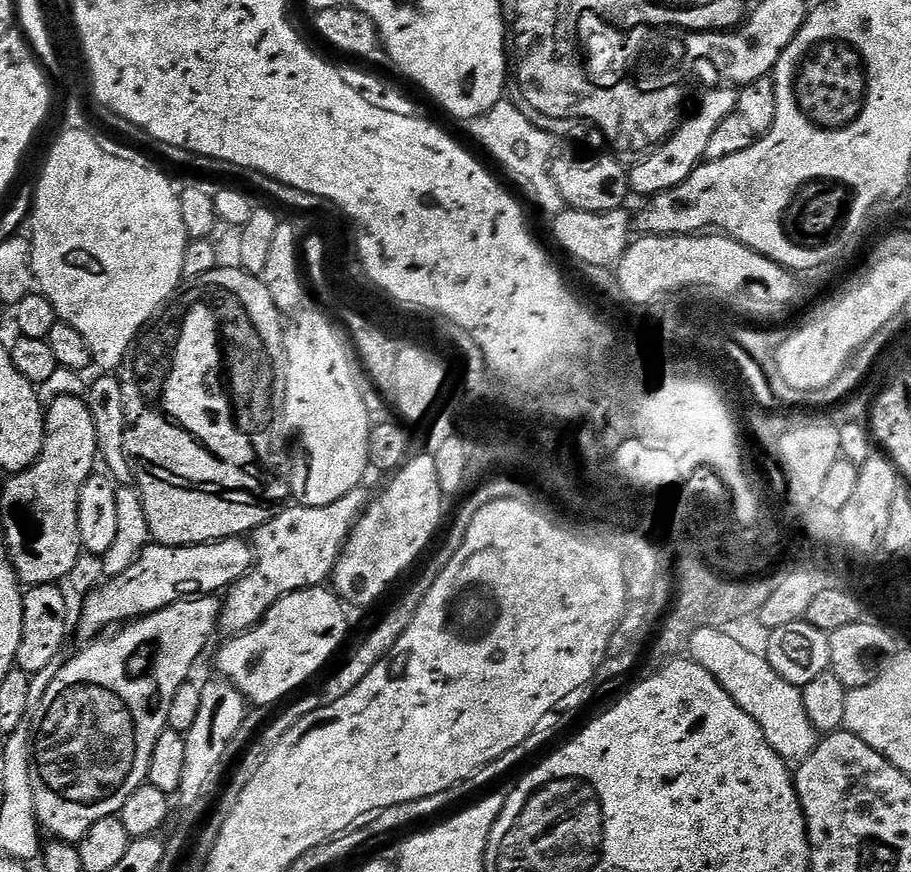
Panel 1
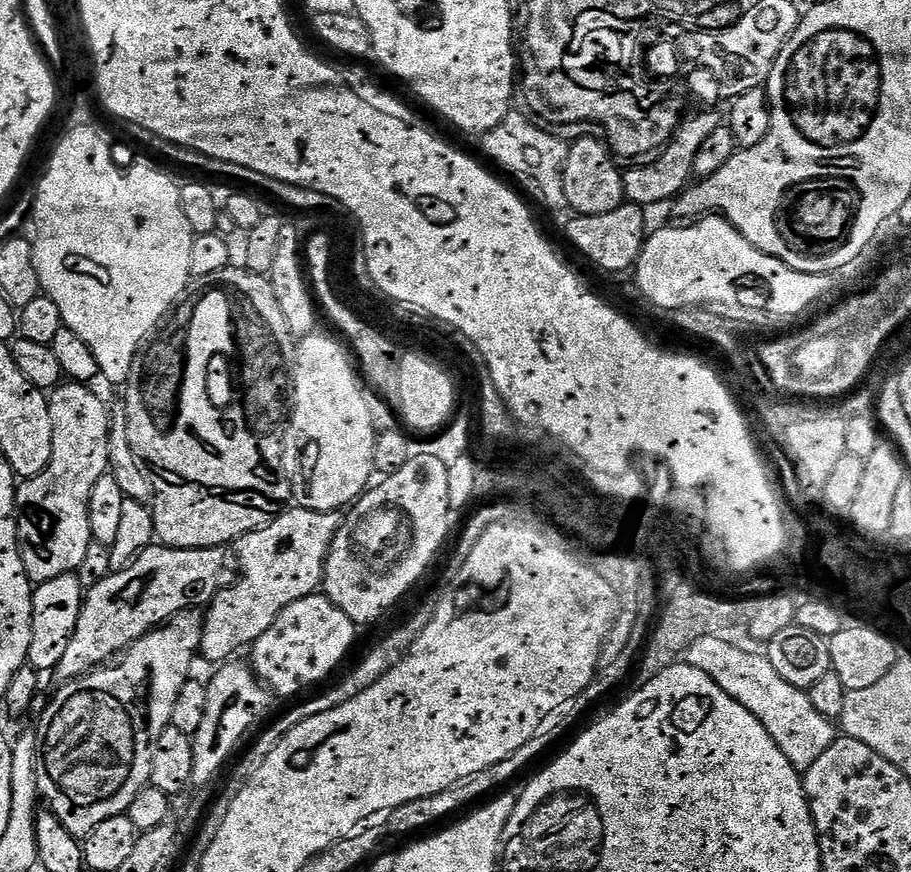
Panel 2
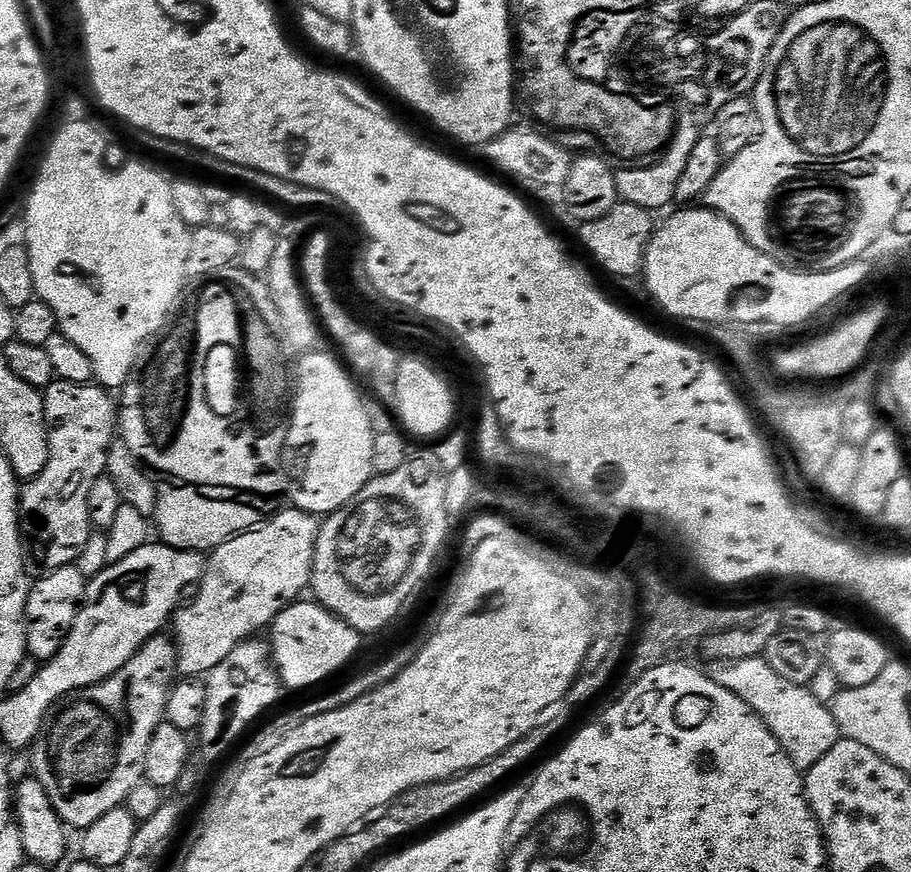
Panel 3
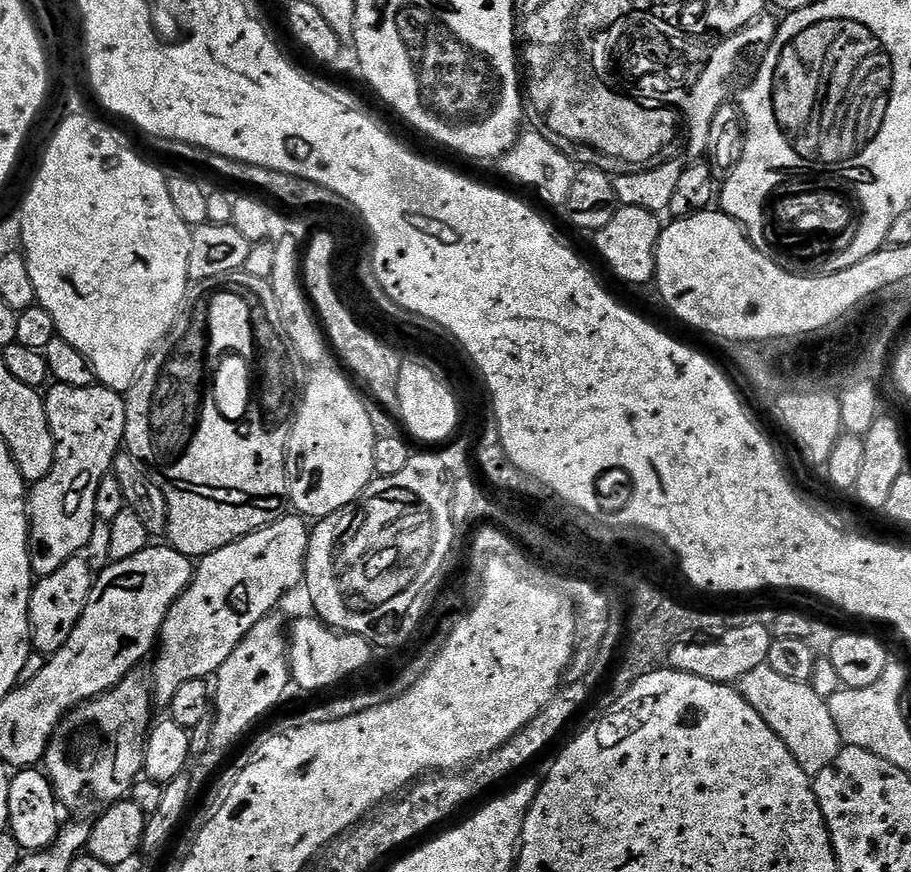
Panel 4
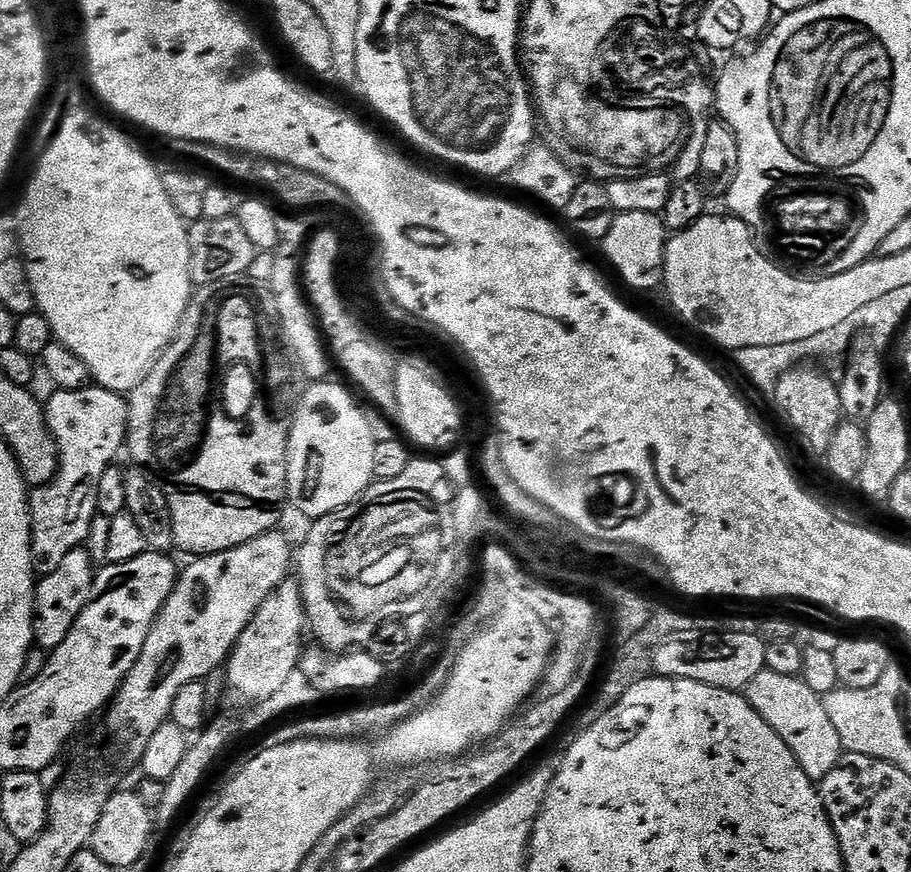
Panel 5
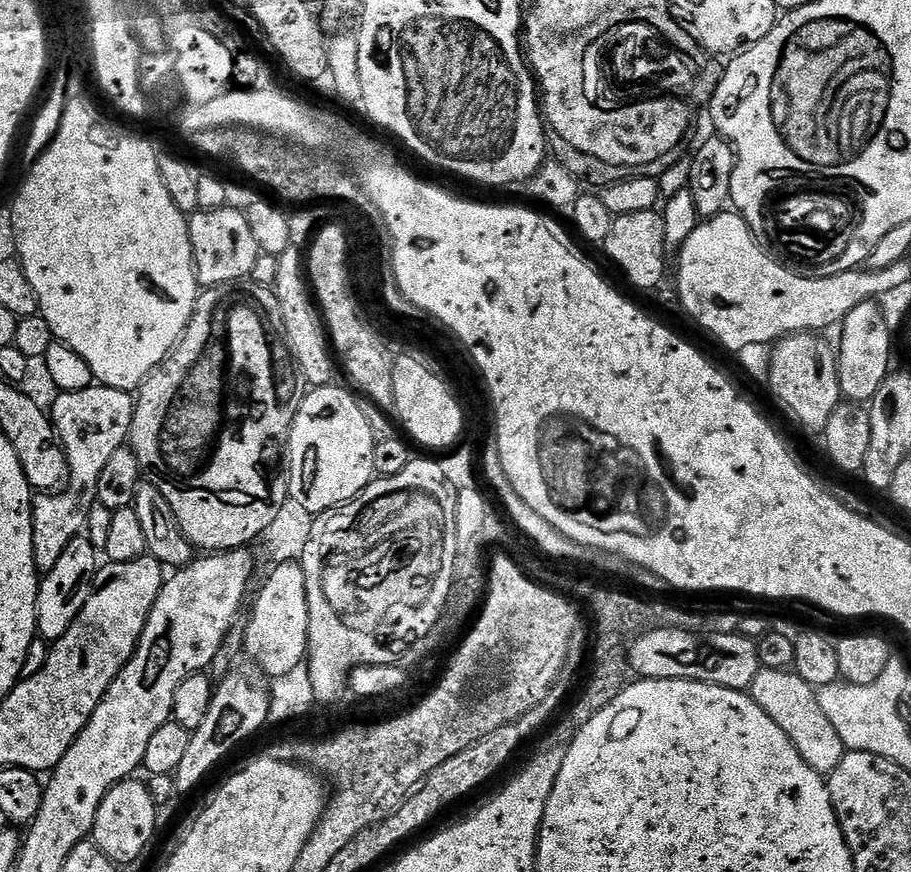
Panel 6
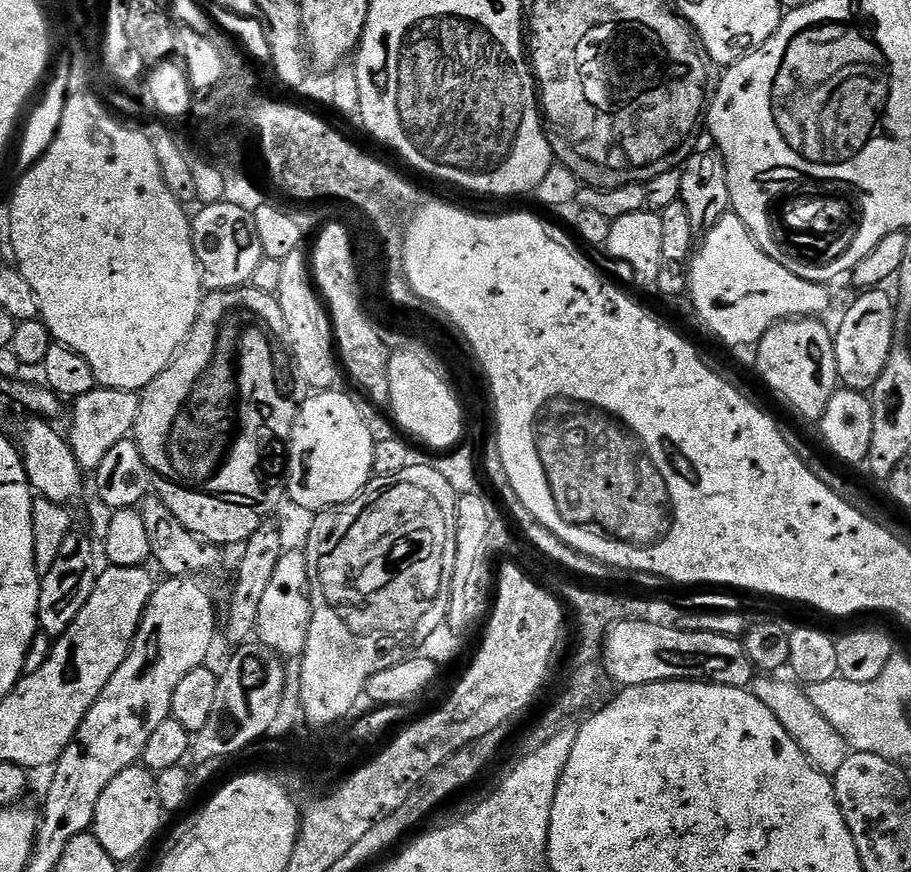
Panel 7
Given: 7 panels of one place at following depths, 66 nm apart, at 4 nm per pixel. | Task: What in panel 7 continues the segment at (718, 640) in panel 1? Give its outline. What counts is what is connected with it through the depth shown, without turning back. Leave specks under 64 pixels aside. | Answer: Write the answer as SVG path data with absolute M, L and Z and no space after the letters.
M776 674L761 675L751 685L750 691L758 698L758 702L764 703L770 714L774 714L774 718L778 718L778 722L782 722L782 730L786 730L786 734L790 734L790 738L798 742L808 761L823 776L835 776L842 762L846 762L850 751L846 738L842 738L842 734L838 734L838 730L834 730L834 726L830 726L830 722L822 718L822 713L814 707L814 702L810 702L807 691L799 683L791 679L779 680L780 678Z

